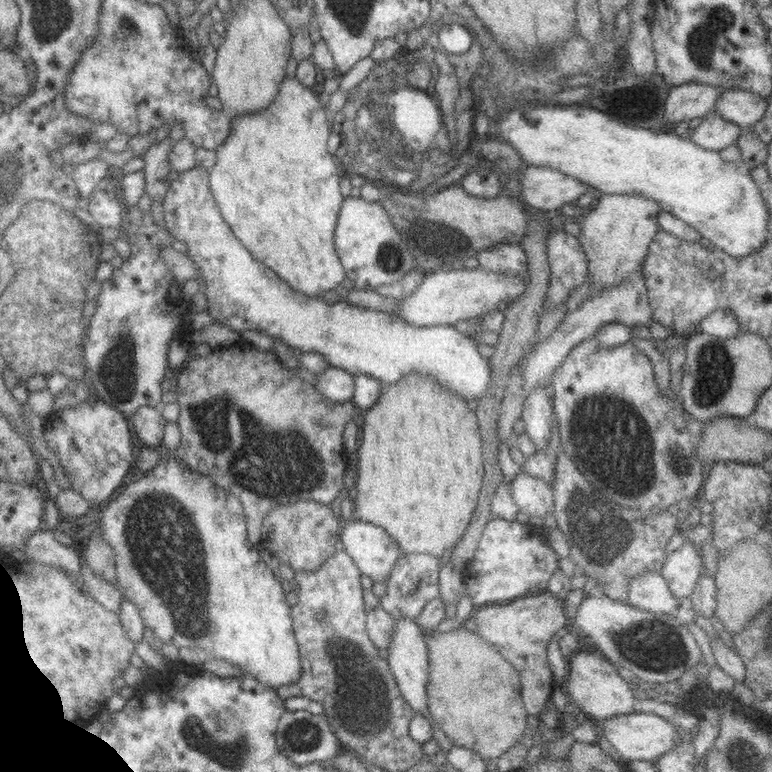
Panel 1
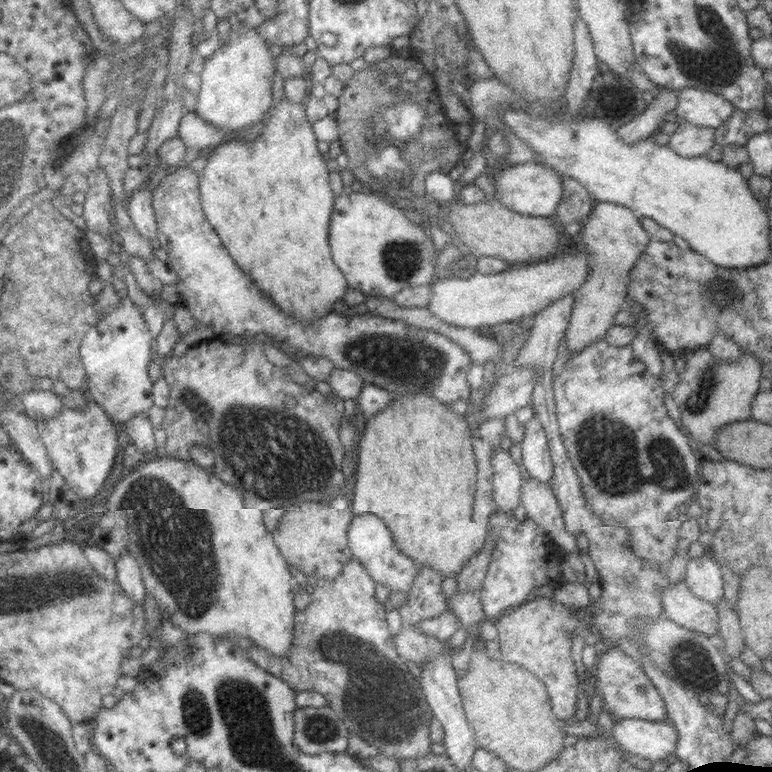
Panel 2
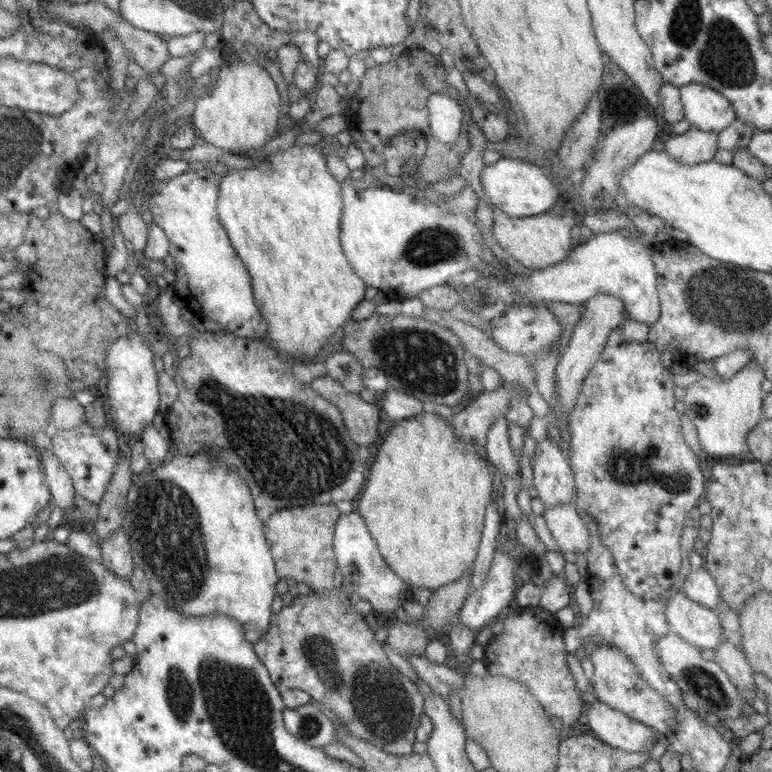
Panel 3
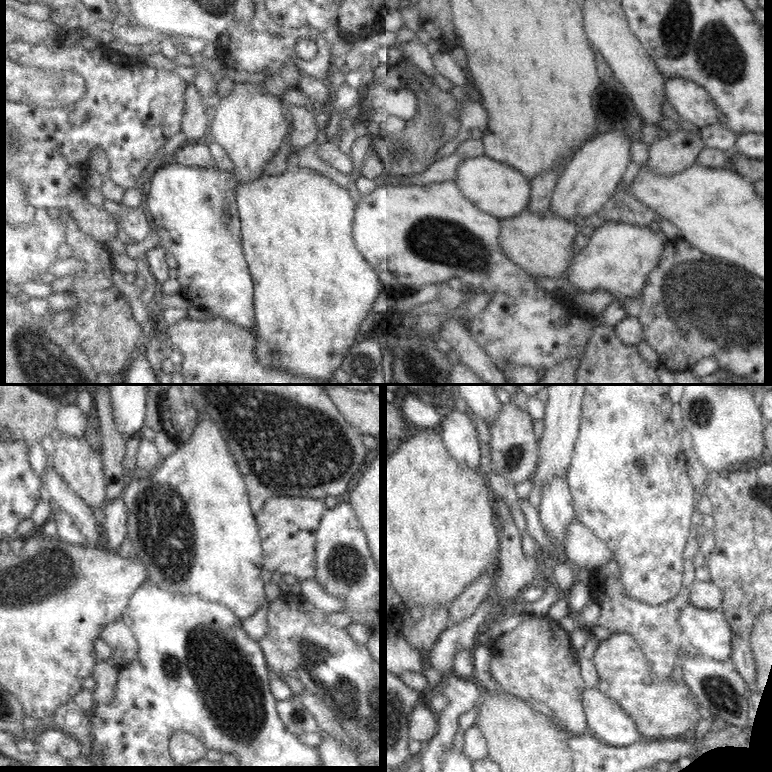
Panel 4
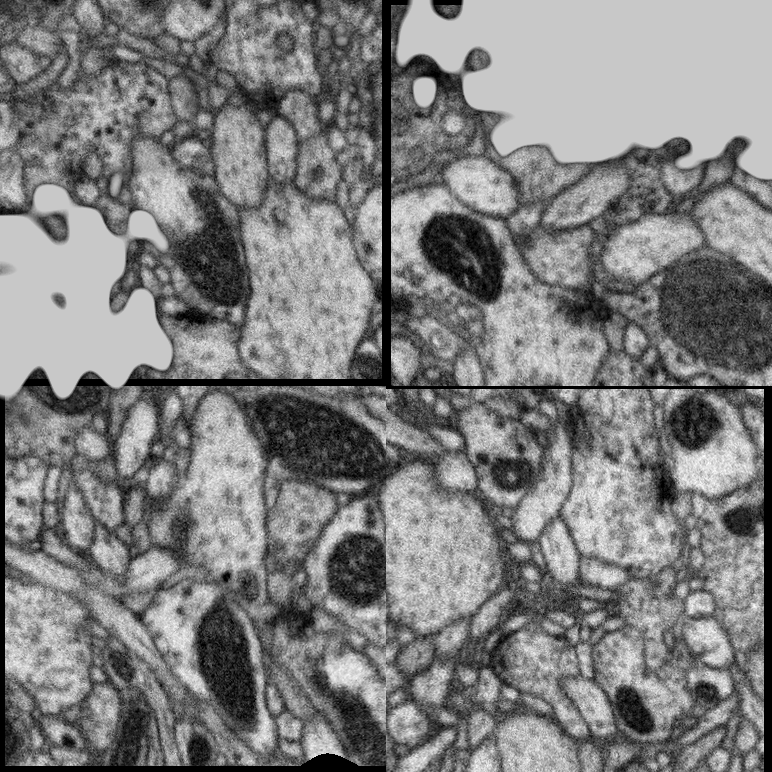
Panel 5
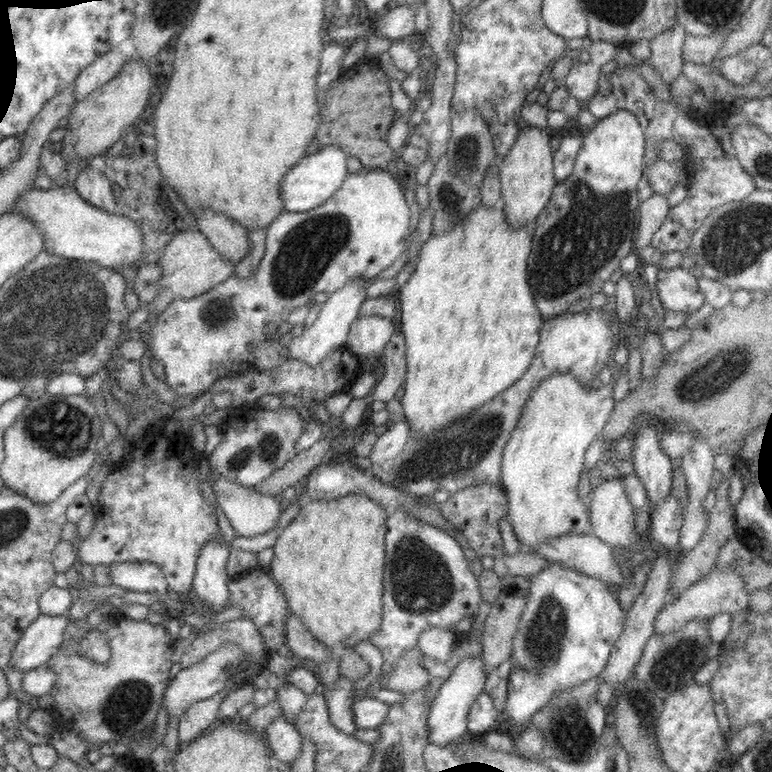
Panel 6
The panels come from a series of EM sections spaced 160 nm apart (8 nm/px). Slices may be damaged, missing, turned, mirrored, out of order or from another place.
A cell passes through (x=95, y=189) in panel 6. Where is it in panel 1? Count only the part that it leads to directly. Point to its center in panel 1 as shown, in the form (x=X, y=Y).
(x=714, y=135)

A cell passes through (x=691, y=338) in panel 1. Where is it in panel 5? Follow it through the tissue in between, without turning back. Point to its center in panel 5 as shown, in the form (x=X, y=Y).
(x=711, y=454)

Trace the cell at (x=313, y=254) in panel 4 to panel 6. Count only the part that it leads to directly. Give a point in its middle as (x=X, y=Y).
(x=470, y=333)

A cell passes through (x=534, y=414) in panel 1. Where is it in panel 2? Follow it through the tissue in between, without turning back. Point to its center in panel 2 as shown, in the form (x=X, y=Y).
(x=536, y=458)

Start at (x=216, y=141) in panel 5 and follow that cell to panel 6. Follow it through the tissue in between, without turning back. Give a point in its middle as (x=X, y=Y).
(x=526, y=180)

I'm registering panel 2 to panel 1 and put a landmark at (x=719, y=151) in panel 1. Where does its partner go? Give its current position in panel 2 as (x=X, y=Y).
(x=702, y=153)

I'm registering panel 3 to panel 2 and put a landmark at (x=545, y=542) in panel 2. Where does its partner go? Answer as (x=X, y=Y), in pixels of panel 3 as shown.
(x=536, y=543)

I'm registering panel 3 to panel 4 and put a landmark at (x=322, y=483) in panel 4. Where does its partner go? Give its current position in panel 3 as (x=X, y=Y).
(x=330, y=489)

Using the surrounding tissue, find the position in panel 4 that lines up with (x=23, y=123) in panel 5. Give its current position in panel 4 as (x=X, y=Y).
(x=32, y=121)

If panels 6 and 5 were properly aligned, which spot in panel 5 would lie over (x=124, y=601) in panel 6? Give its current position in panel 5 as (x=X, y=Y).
(x=638, y=607)

